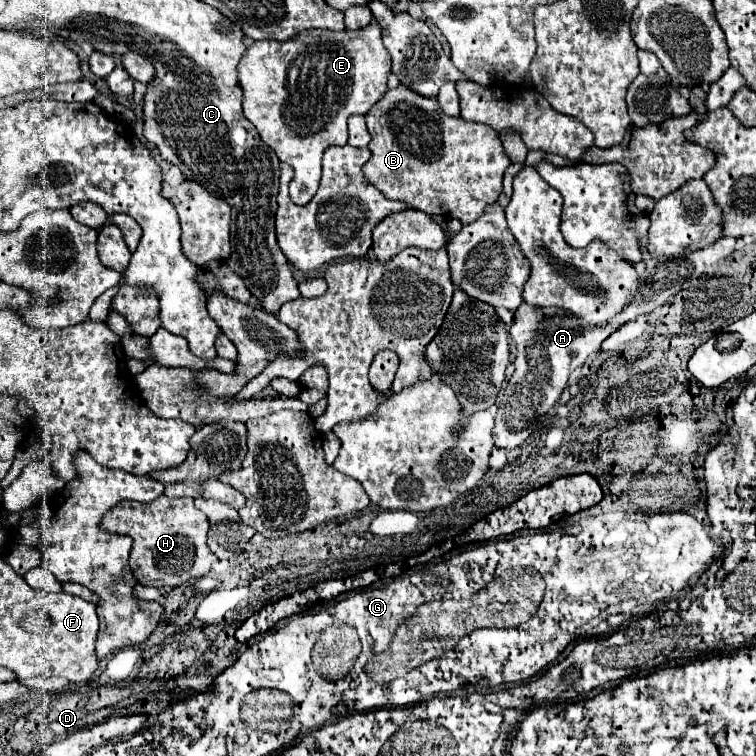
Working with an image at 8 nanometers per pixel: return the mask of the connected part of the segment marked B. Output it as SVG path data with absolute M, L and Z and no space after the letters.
M403 84L399 88L387 88L385 96L365 114L365 122L371 134L371 158L363 166L363 174L365 180L369 180L385 198L399 200L427 214L453 216L463 224L475 222L485 212L485 206L497 202L501 194L503 172L511 166L511 160L493 128L447 116L441 112L437 98L421 96Z

